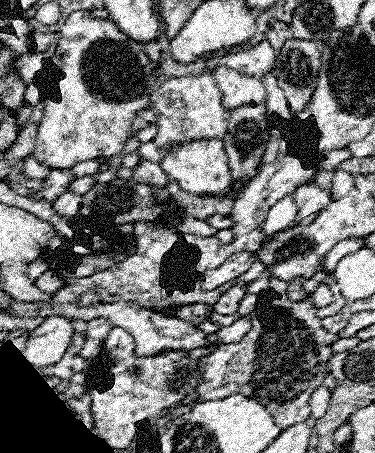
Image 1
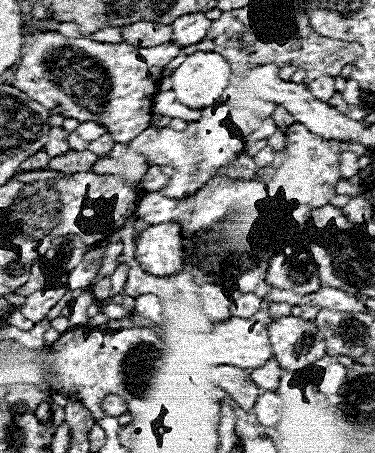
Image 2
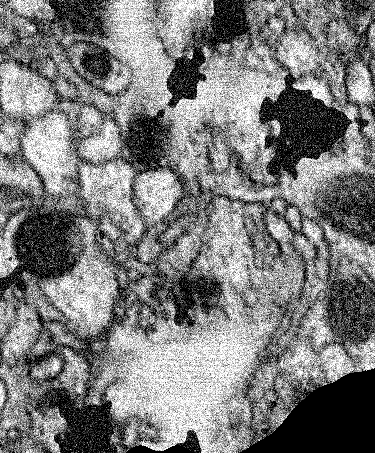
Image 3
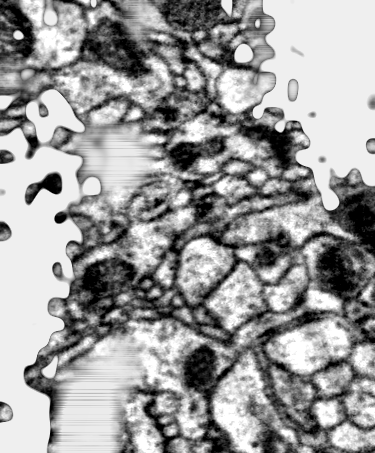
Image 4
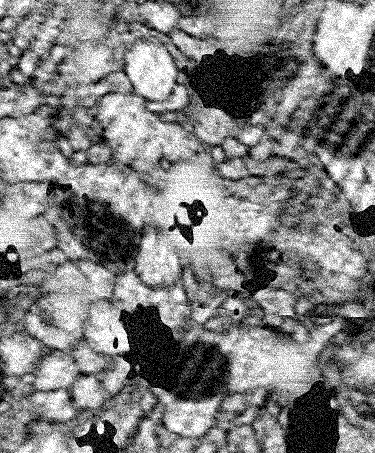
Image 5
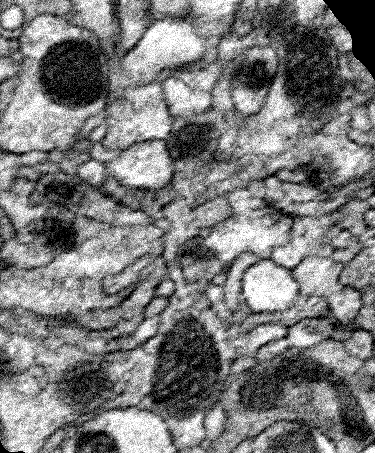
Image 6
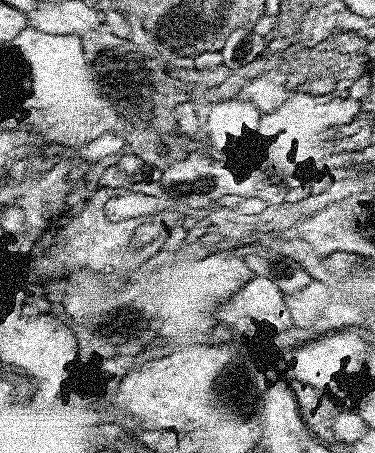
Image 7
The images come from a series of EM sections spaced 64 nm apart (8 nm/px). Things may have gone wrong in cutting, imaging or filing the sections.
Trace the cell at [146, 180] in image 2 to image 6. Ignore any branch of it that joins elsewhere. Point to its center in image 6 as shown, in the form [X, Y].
[207, 214]

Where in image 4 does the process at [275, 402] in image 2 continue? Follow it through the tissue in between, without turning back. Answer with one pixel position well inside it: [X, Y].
[327, 413]

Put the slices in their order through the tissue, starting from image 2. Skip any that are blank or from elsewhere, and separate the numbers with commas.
2, 5, 3, 6, 1, 7, 4

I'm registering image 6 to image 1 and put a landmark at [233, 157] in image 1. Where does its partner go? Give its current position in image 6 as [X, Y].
[173, 153]

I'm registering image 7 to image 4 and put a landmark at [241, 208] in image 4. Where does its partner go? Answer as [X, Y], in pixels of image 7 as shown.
[247, 231]

